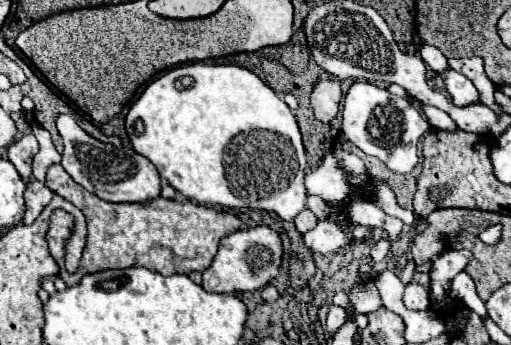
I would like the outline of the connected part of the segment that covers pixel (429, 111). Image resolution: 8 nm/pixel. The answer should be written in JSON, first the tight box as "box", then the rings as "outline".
{"box":[409,97,457,131],"outline":[[[409,97],[413,103],[419,103],[419,107],[423,109],[423,113],[425,113],[425,117],[427,117],[427,121],[435,127],[435,129],[447,129],[447,131],[453,131],[457,125],[453,123],[453,119],[445,113],[445,111],[441,111],[441,109],[437,109],[437,107],[431,107],[431,105],[425,105],[425,103],[421,103],[421,101],[417,101],[415,97]]]}

